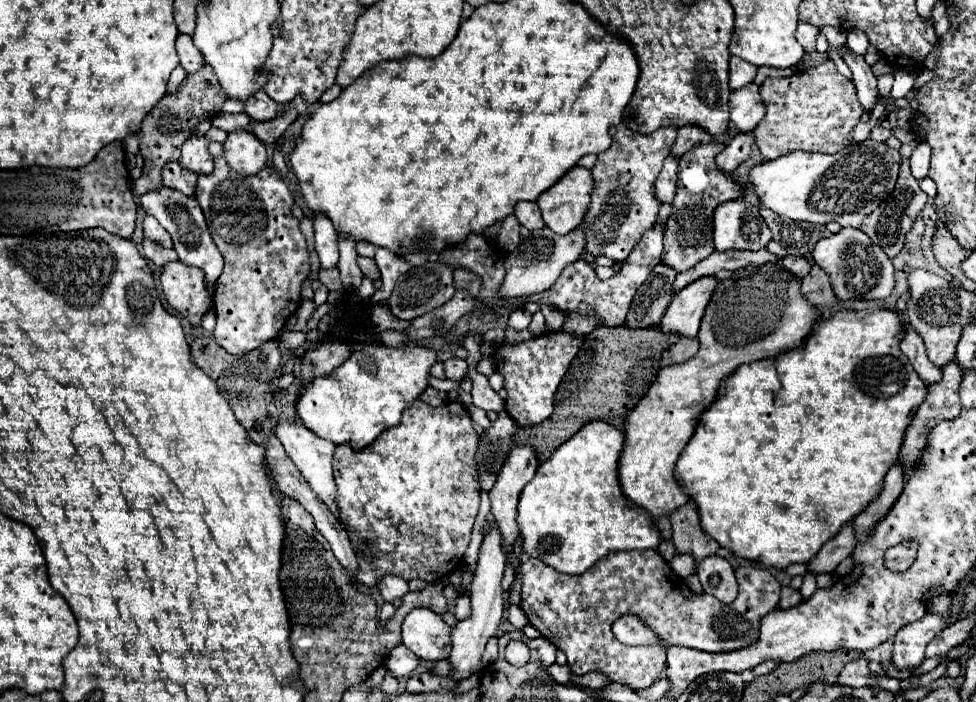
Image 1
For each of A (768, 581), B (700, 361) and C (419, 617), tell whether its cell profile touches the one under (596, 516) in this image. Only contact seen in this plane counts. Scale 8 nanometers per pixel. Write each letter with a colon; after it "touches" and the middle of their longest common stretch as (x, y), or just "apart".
A: touches (591, 565)
B: touches (620, 484)
C: apart

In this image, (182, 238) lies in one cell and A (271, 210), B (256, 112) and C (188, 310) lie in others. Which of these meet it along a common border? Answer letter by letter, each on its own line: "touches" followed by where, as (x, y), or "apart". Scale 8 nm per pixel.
A: touches (212, 237)
B: apart
C: touches (196, 267)

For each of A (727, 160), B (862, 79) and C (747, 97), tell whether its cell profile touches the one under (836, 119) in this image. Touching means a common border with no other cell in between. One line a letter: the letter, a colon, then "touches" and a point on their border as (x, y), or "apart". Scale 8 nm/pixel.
A: touches (754, 137)
B: touches (857, 96)
C: touches (764, 107)

